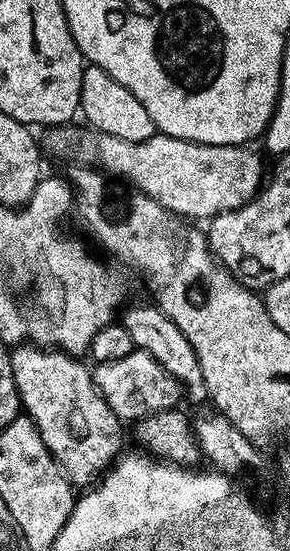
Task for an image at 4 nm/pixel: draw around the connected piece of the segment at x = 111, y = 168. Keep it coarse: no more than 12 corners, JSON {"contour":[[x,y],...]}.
{"contour":[[52,126],[54,158],[127,178],[179,219],[254,199],[262,158],[155,132]]}

